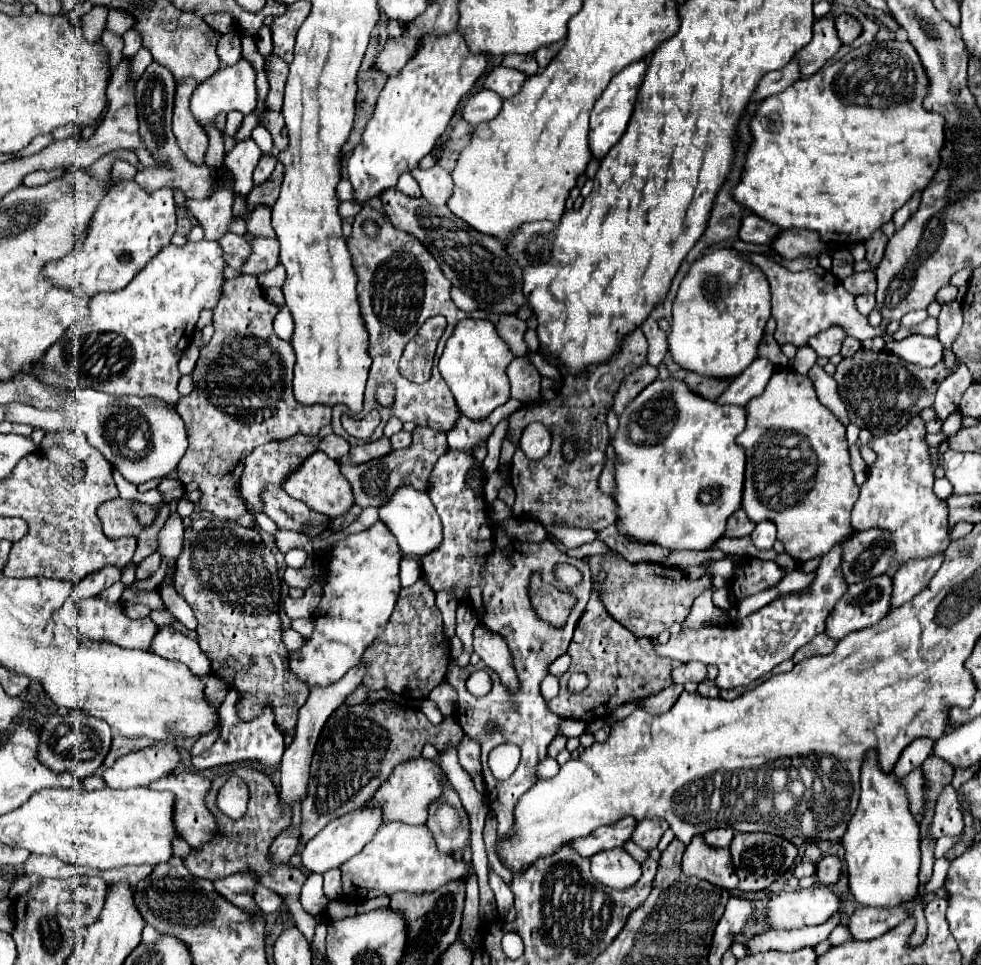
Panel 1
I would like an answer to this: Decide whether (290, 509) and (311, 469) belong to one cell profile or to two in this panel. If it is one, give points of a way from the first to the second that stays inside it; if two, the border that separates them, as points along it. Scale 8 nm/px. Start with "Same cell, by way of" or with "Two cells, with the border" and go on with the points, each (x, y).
Two cells, with the border (281, 486), (292, 498), (304, 502), (308, 508), (331, 519)

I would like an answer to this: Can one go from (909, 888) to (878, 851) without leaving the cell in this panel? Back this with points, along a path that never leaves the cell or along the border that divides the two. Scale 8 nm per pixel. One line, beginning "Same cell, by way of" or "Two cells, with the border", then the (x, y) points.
Same cell, by way of (890, 871)

